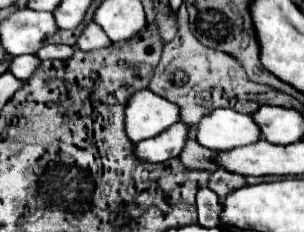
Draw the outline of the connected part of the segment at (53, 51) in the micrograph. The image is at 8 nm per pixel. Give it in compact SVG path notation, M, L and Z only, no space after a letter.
M44 45L36 53L36 57L40 57L42 61L44 59L70 59L72 53L74 53L74 49L68 47L68 45Z

